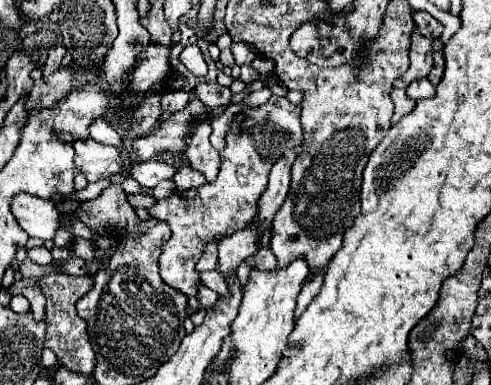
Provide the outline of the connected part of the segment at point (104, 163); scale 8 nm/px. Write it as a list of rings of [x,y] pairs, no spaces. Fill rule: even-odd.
[[[63,133],[63,141],[75,147],[75,165],[87,177],[89,183],[107,179],[109,175],[121,171],[121,159],[115,147],[95,143],[93,139],[73,141],[68,133]]]

